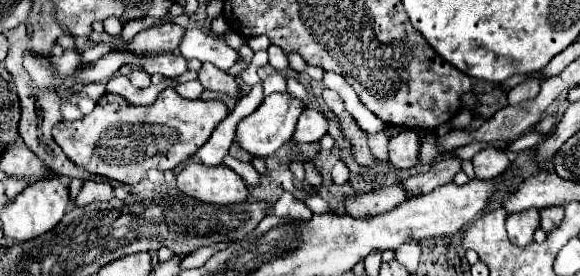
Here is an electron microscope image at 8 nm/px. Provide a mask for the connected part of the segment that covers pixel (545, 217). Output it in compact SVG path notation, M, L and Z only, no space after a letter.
M549 206L549 208L541 208L539 210L541 216L541 228L545 232L551 232L553 228L557 228L563 220L563 206Z

